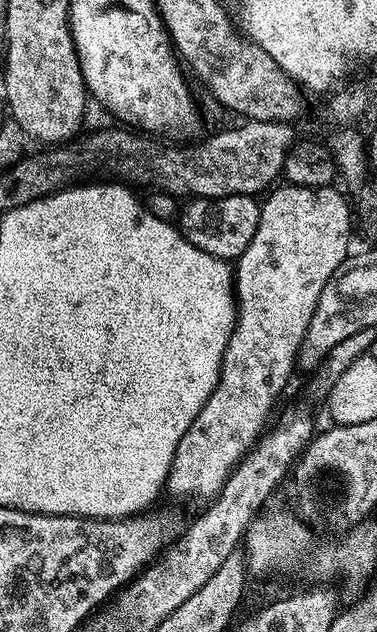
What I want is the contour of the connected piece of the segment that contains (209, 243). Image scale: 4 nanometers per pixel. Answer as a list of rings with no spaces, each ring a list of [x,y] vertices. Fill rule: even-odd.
[[[223,196],[221,200],[196,198],[188,209],[181,211],[178,224],[187,243],[215,256],[221,262],[235,261],[250,246],[254,230],[258,230],[260,204],[251,196]]]

